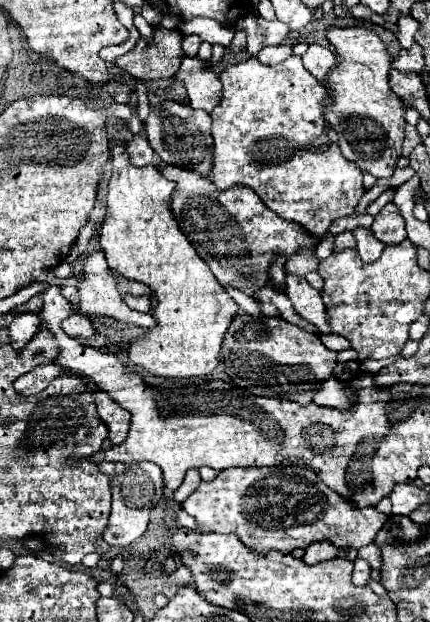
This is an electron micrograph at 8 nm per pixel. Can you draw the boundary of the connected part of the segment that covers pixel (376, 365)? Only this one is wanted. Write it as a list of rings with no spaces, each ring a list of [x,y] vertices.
[[[397,355],[395,357],[391,357],[388,359],[382,360],[374,360],[368,359],[361,362],[362,370],[367,371],[373,374],[378,373],[383,367],[389,365],[390,363],[394,362],[397,358],[401,357],[401,355]]]

